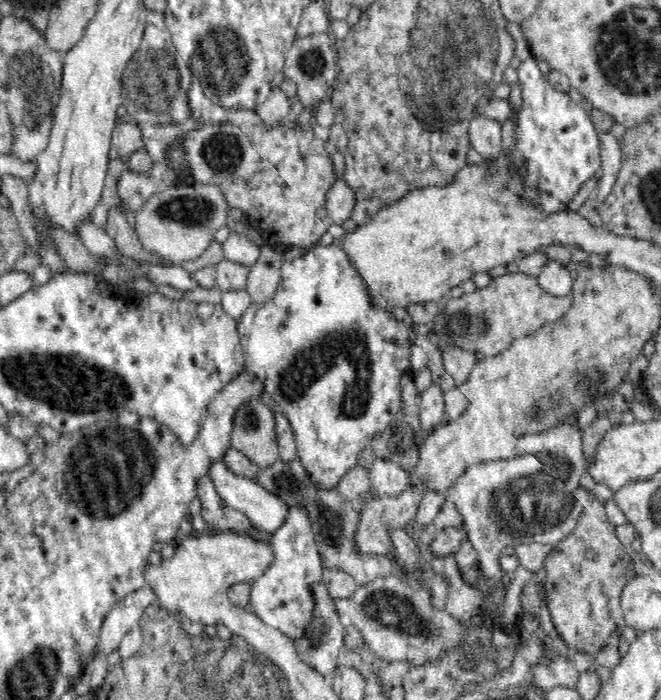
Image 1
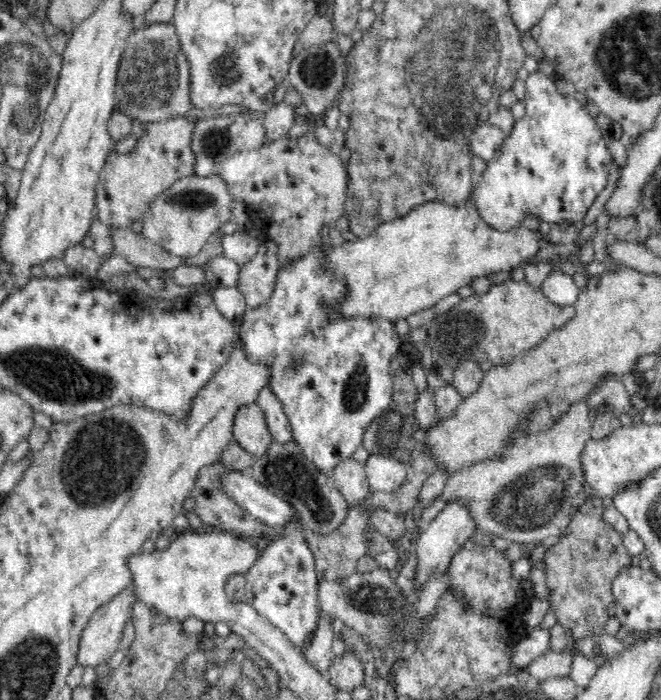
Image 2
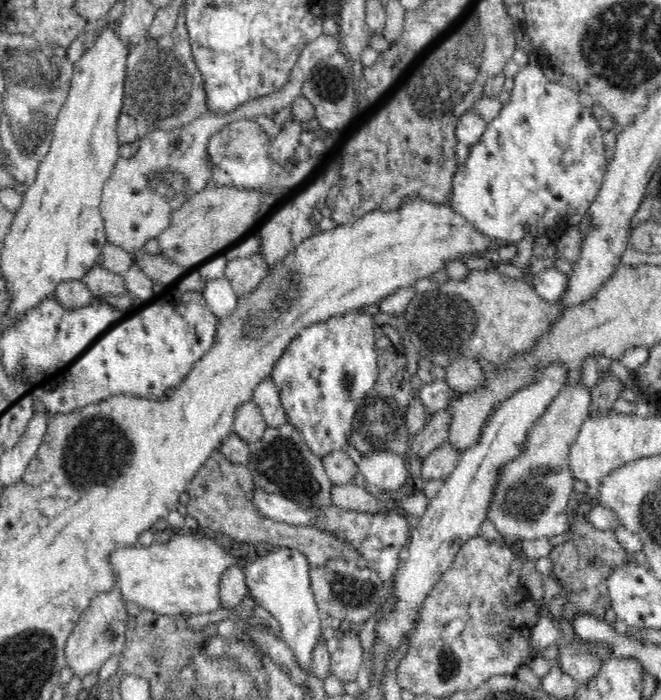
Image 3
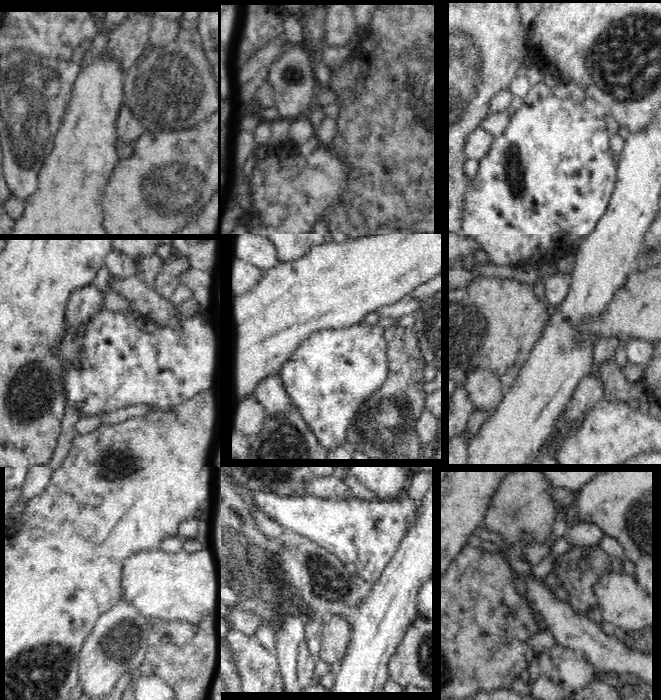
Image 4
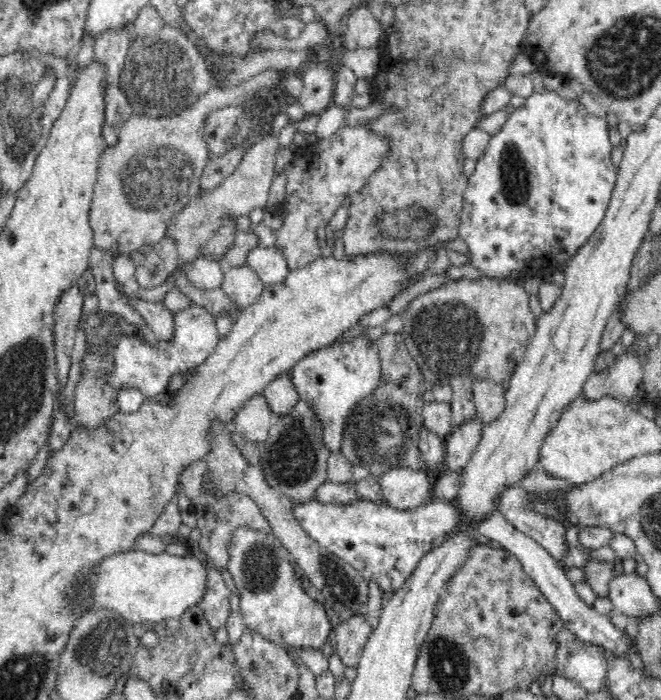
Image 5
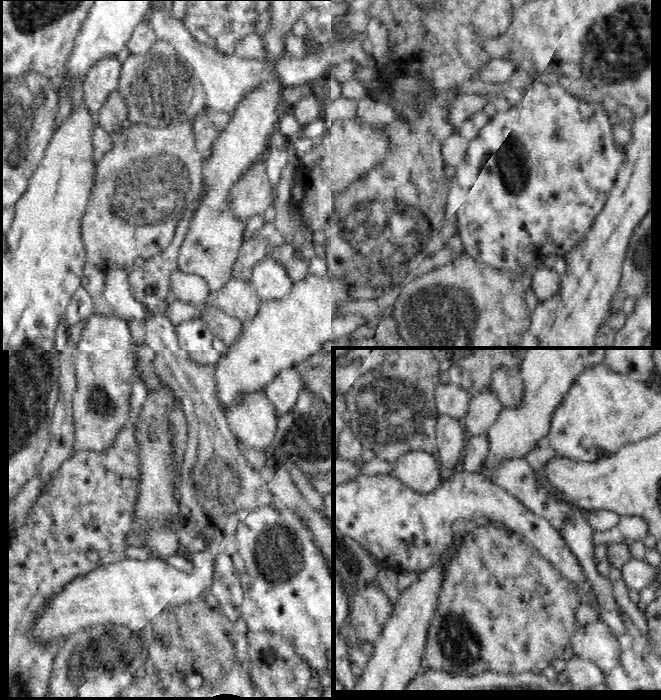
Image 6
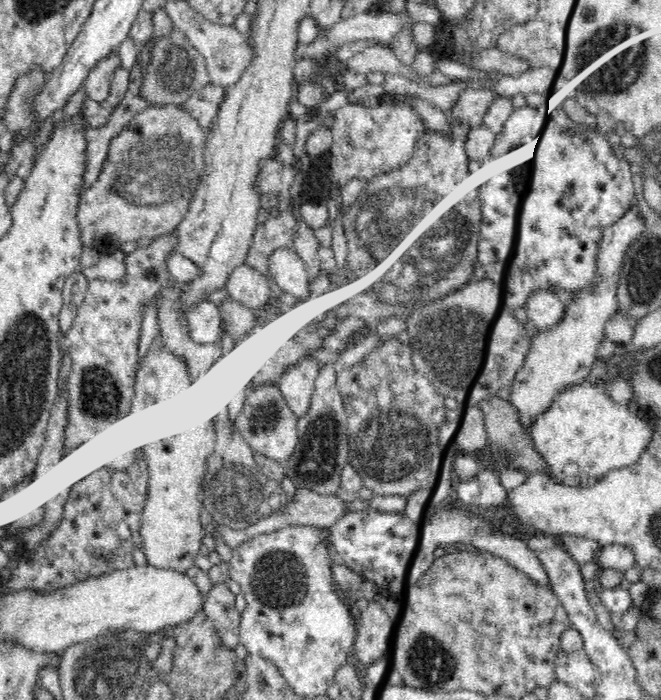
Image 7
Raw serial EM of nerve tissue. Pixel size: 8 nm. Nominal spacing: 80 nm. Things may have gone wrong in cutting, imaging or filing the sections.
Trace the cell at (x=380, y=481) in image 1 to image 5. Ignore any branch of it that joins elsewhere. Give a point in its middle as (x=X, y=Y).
(x=404, y=489)

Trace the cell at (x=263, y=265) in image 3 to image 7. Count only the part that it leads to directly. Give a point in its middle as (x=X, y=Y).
(x=249, y=288)

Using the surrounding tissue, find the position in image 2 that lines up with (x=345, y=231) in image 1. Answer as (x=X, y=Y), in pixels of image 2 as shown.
(x=351, y=238)

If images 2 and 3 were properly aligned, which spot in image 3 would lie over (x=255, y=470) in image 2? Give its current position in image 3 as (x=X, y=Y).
(x=250, y=464)

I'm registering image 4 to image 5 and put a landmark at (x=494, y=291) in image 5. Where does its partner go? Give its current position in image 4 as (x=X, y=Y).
(x=497, y=288)

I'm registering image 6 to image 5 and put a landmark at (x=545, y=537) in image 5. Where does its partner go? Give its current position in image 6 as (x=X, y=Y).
(x=558, y=516)

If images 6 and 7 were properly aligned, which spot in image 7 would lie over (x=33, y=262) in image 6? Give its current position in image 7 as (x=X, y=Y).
(x=31, y=236)

